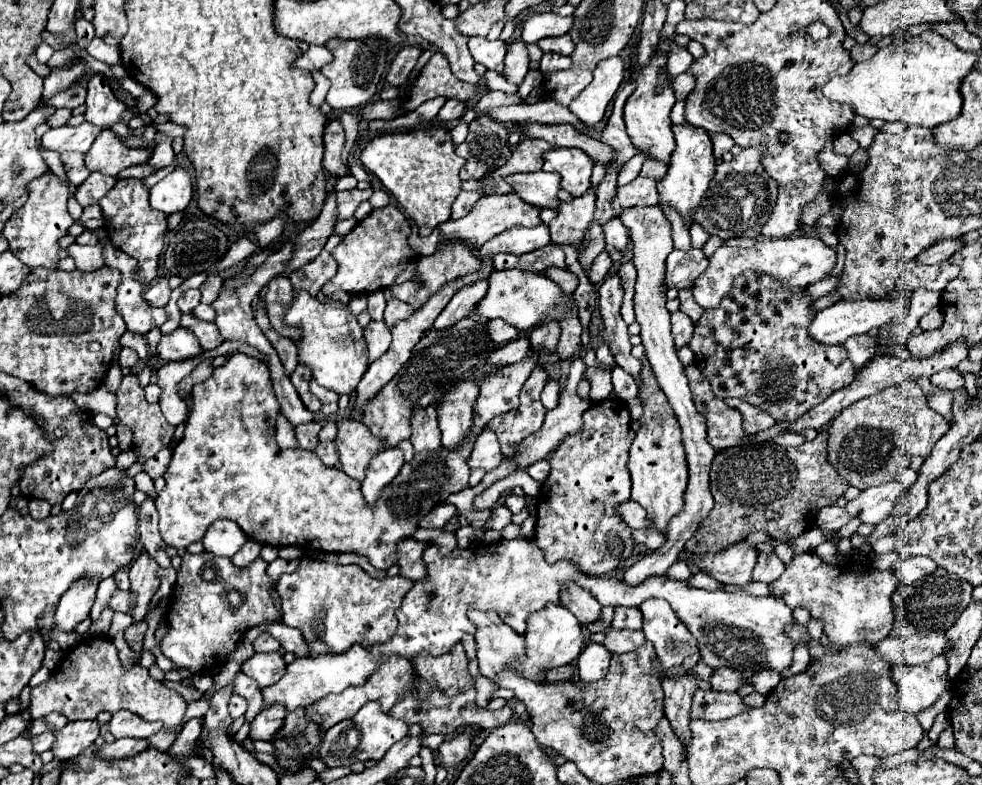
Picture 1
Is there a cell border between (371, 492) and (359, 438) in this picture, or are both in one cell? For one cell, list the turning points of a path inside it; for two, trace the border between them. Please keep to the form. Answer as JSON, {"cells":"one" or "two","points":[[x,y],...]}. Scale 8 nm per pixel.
{"cells":"two","points":[[360,482],[363,482],[363,479],[365,479],[366,468],[369,466],[371,459],[374,459],[375,455],[378,455],[380,452],[382,452]]}

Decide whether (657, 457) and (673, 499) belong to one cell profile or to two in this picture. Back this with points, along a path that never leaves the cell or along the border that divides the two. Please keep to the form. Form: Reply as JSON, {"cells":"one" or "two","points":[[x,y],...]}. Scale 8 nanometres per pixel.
{"cells":"one","points":[[672,492]]}

